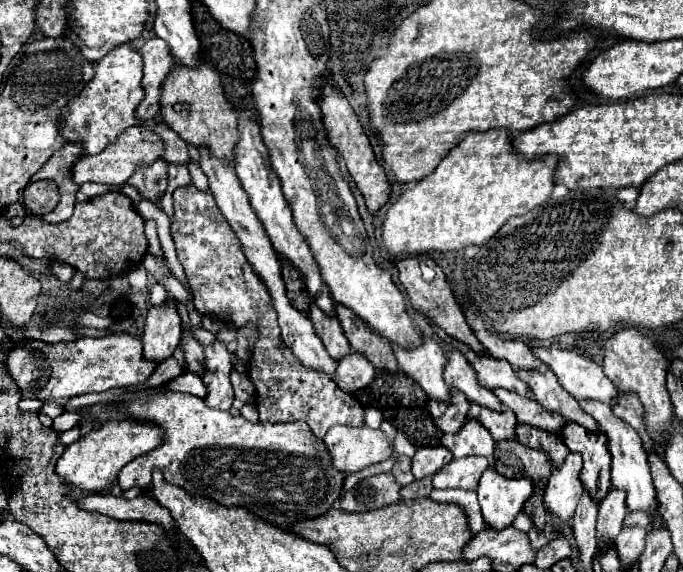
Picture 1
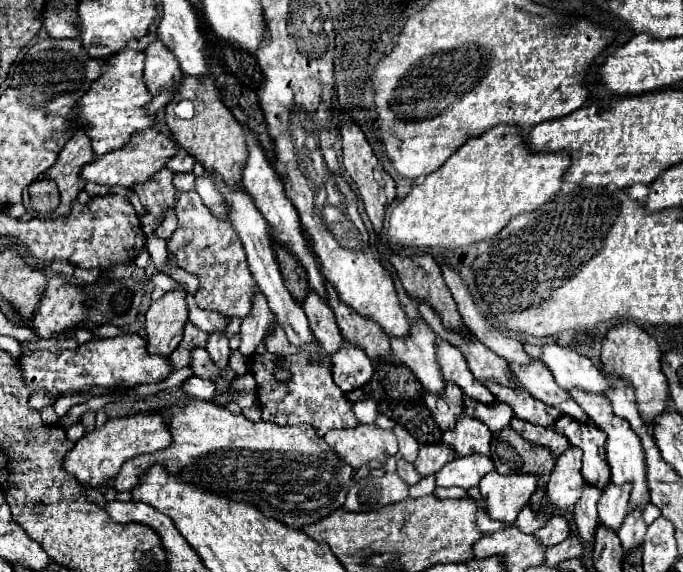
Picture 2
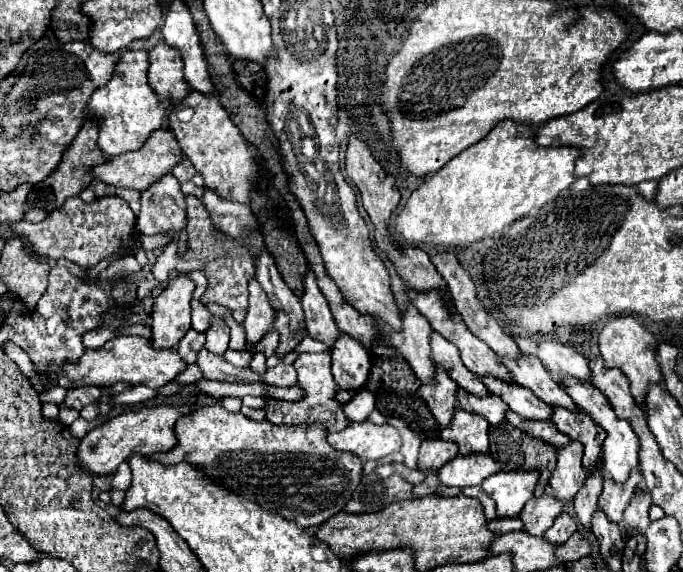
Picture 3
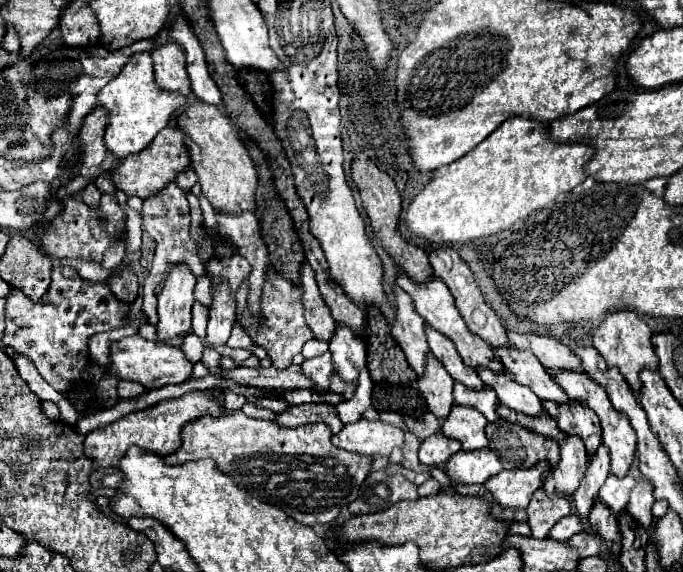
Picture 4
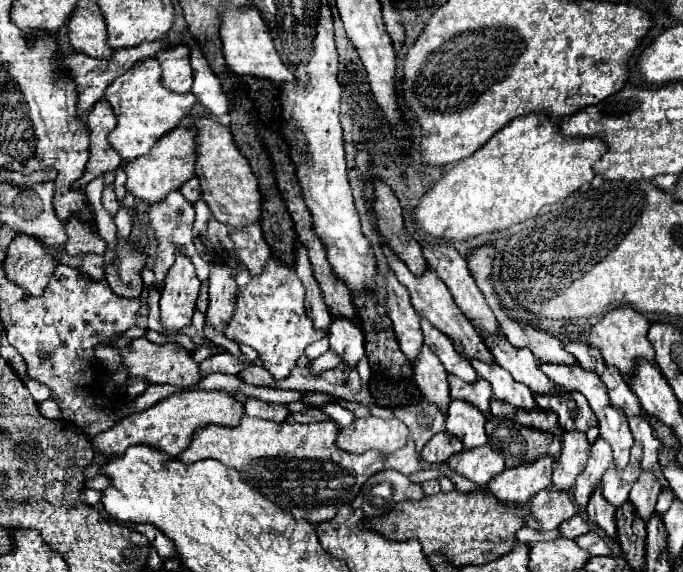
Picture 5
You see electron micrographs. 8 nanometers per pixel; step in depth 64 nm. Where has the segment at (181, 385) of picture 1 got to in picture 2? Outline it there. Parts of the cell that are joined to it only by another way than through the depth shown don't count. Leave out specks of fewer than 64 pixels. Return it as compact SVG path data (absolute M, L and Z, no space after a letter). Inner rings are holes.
M192 376L192 378L188 378L184 384L182 384L182 390L186 392L186 394L190 394L190 396L196 396L196 398L200 398L200 400L212 400L216 394L216 390L218 390L218 386L216 384L212 384L210 380L202 380L202 378L198 378L198 376Z

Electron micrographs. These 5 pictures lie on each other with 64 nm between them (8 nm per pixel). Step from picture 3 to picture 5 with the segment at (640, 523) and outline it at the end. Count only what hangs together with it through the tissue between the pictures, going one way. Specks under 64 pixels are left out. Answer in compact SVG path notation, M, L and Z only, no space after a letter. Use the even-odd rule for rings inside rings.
M642 472L636 484L630 490L630 502L636 506L636 512L642 520L648 520L656 508L658 494L662 492L658 478L652 472Z

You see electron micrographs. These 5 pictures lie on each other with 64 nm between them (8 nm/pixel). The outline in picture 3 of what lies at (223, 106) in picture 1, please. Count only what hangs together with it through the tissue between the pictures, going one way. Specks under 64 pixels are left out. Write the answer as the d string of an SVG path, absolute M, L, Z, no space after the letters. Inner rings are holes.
M194 90L184 98L184 104L194 110L190 122L182 122L176 114L170 114L170 128L174 130L184 154L194 164L198 174L204 178L204 188L216 192L220 198L232 202L250 202L252 192L252 176L254 176L254 158L250 146L246 146L246 138L236 128L236 124L228 118L228 112L222 108L216 96L196 94Z

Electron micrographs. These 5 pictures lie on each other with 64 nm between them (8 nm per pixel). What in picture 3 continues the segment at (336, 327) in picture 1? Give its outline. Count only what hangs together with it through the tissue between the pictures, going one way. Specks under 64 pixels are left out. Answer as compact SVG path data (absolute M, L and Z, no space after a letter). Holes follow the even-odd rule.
M308 270L306 278L304 278L304 294L302 294L300 302L302 302L302 310L304 310L308 336L312 336L314 340L320 340L328 348L332 348L336 338L340 336L340 330L332 318L332 312L330 312L330 306L328 306L324 294L316 286L316 278L314 278L312 270Z

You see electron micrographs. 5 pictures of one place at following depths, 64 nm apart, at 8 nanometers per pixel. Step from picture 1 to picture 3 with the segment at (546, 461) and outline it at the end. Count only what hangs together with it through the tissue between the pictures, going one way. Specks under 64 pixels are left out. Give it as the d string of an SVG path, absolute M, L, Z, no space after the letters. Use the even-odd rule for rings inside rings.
M508 422L490 426L490 454L504 472L550 472L556 466L556 448Z

